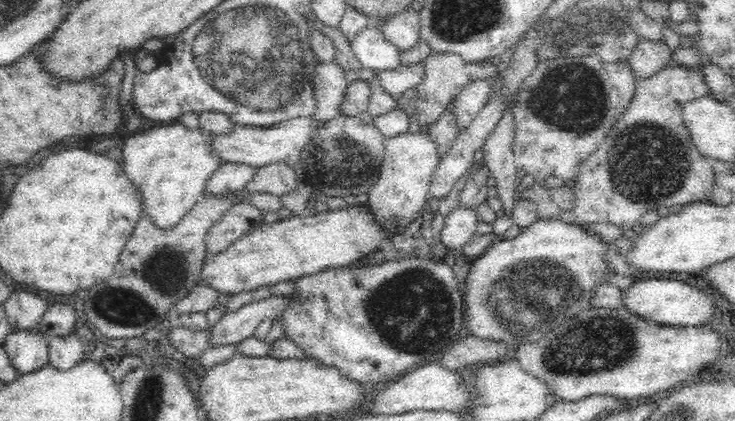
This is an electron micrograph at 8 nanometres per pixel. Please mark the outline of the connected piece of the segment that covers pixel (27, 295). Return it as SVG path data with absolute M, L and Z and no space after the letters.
M14 288L11 295L3 304L7 314L7 321L11 329L16 332L39 332L39 325L48 305L46 301L38 297L34 292Z

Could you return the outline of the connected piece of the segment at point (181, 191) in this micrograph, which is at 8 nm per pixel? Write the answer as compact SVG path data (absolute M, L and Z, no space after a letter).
M177 122L155 123L151 129L139 131L134 136L126 138L121 150L121 172L128 179L129 184L133 186L133 190L137 192L140 209L142 209L141 218L150 221L154 228L158 228L158 231L171 230L188 212L197 206L198 200L202 197L205 178L214 172L214 169L220 164L215 156L209 154L207 142L201 134L201 129L186 130Z

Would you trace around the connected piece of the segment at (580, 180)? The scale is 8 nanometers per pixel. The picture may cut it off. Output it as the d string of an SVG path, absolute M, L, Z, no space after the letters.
M671 63L652 74L640 75L636 79L632 98L623 115L608 131L608 136L592 152L576 161L570 180L574 200L570 208L559 211L558 220L580 228L595 223L607 223L629 232L642 214L657 210L658 206L674 208L708 200L713 187L713 160L692 148L690 136L680 116L684 101L708 94L703 74L697 68Z

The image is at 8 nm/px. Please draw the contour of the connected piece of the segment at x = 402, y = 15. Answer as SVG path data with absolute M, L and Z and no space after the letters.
M411 5L405 6L400 12L386 14L382 18L372 19L371 23L377 27L386 43L397 52L406 52L416 47L418 12Z

